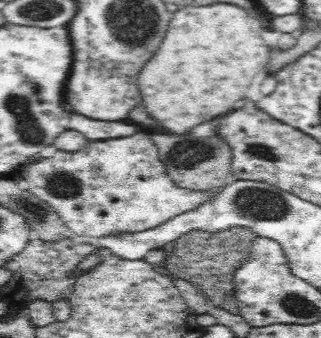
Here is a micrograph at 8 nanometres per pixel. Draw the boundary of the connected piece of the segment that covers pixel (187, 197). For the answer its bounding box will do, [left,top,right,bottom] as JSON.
[18,132,213,238]

